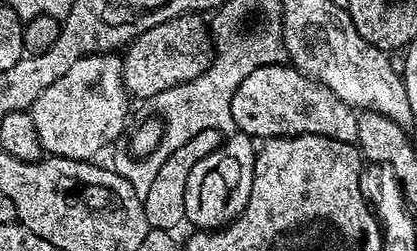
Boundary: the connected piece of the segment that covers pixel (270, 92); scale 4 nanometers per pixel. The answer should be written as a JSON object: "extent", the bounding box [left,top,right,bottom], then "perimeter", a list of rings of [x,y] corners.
{"extent":[235,63,357,143],"perimeter":[[[290,63],[259,65],[239,84],[238,96],[247,97],[247,113],[236,112],[235,123],[240,133],[255,139],[321,135],[341,143],[357,142],[356,110],[350,109],[329,87],[307,77]]]}

